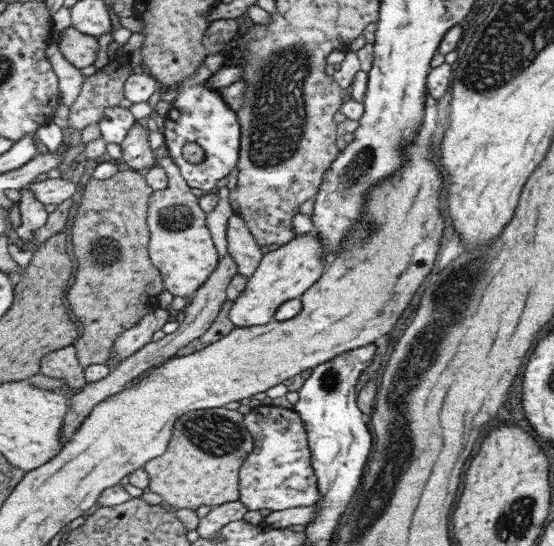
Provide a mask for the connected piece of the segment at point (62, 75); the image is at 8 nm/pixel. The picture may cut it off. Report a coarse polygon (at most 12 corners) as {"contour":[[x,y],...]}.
{"contour":[[57,45],[44,50],[58,82],[58,102],[69,106],[84,76]]}

